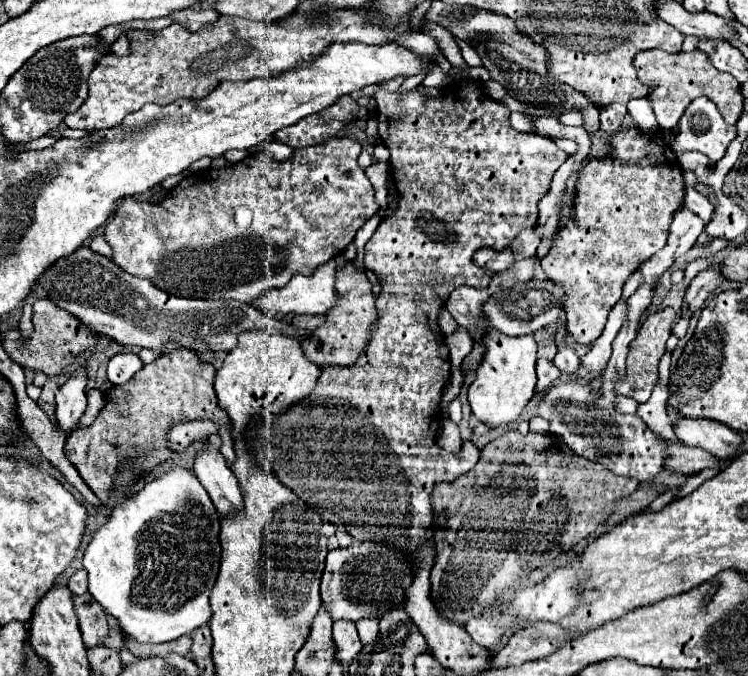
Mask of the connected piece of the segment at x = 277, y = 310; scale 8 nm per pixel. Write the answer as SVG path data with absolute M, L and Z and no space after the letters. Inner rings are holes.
M337 255L337 261L327 261L325 265L321 265L321 269L317 269L313 275L305 277L305 275L295 275L285 287L277 289L269 289L265 291L265 295L261 295L253 307L261 309L267 317L283 317L287 313L295 313L295 315L321 315L327 313L333 307L333 301L337 301L337 293L333 293L333 277L337 273L337 265L345 265L345 255Z

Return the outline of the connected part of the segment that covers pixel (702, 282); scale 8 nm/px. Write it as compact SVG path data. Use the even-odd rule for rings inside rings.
M709 269L709 271L697 273L697 277L691 281L691 285L685 293L685 305L689 309L689 317L705 305L707 297L715 291L717 285L721 285L721 281L723 281L723 277L721 277L719 269Z

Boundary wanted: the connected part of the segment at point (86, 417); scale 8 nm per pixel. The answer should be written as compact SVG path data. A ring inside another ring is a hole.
M99 389L87 391L87 409L79 421L79 427L89 427L99 415L99 411L103 409L103 405L105 405L105 395Z

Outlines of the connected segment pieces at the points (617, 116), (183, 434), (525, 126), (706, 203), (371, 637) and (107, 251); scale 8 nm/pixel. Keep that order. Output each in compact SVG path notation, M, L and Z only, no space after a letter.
M611 103L611 105L603 107L601 109L601 131L615 133L617 129L621 129L625 113L627 113L625 103Z
M209 419L177 423L169 431L169 443L175 451L185 451L193 441L203 441L209 435L219 433L219 429L221 429L221 425L215 421L209 421Z
M511 112L509 120L512 127L519 132L528 132L534 127L533 123L529 121L529 117L526 117L521 112Z
M687 187L685 191L685 207L695 215L699 215L705 225L713 219L713 213L715 213L715 203L711 203L705 195L701 195L693 187Z
M377 617L357 621L357 631L359 631L359 637L361 637L363 645L373 643L377 639L377 629L379 629L379 619Z
M101 235L93 237L93 239L91 239L91 243L89 243L89 247L91 247L91 251L97 251L99 255L105 255L105 257L111 257L111 247L107 245L105 237L101 237Z

